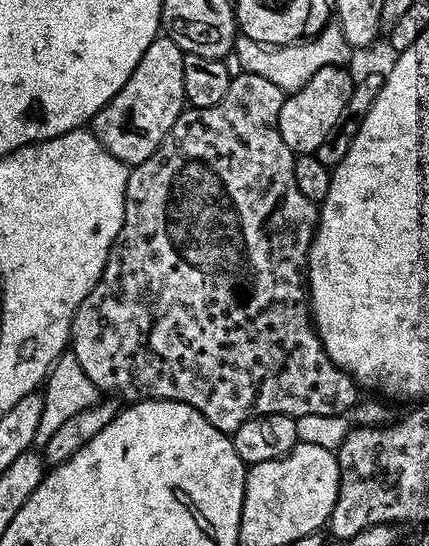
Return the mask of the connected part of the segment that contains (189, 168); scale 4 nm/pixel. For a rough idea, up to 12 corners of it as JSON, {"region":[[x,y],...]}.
{"region":[[236,72],[128,172],[69,342],[234,435],[343,417],[319,205]]}

